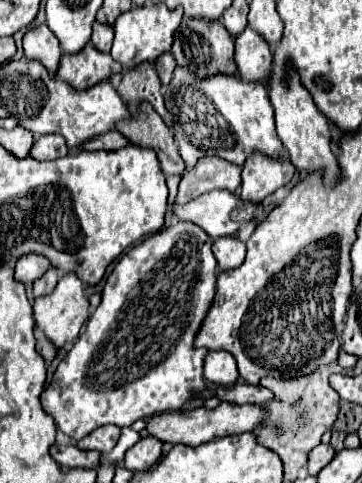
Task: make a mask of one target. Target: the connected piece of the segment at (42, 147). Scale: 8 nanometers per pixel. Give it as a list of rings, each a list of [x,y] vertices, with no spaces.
[[[46,134],[46,136],[40,136],[32,150],[30,150],[30,156],[44,162],[52,162],[52,160],[58,160],[58,158],[64,158],[68,154],[68,148],[66,148],[66,142],[62,136],[58,134]]]

